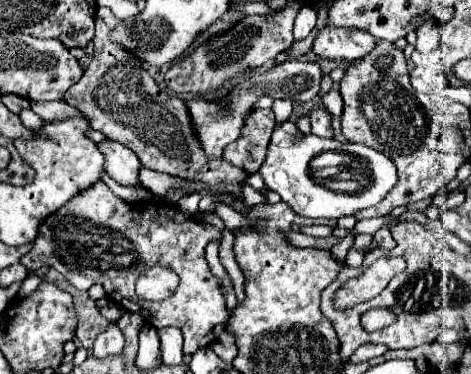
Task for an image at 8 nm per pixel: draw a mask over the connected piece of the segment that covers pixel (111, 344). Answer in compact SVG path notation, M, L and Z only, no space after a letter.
M109 324L105 332L101 332L95 340L93 346L93 356L95 358L113 358L117 354L121 354L123 350L123 334L115 324Z

